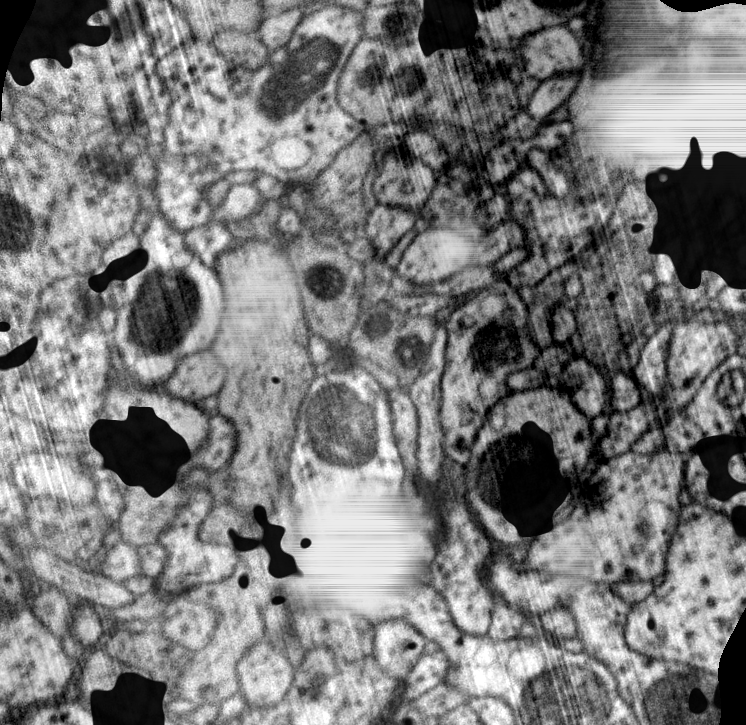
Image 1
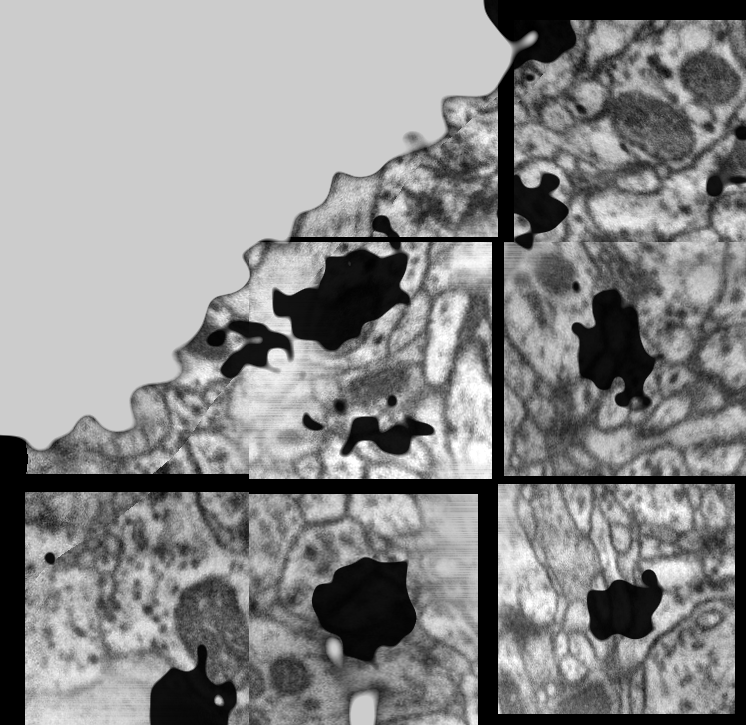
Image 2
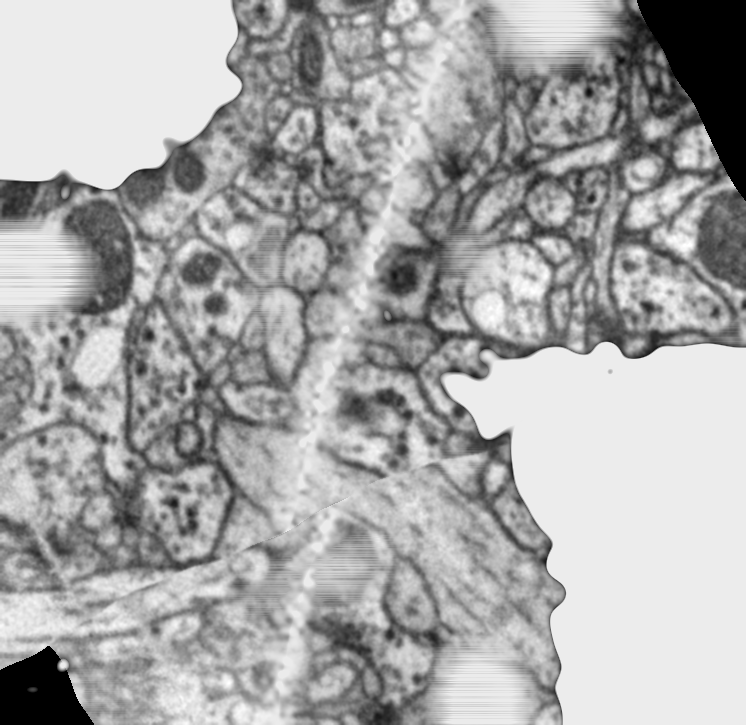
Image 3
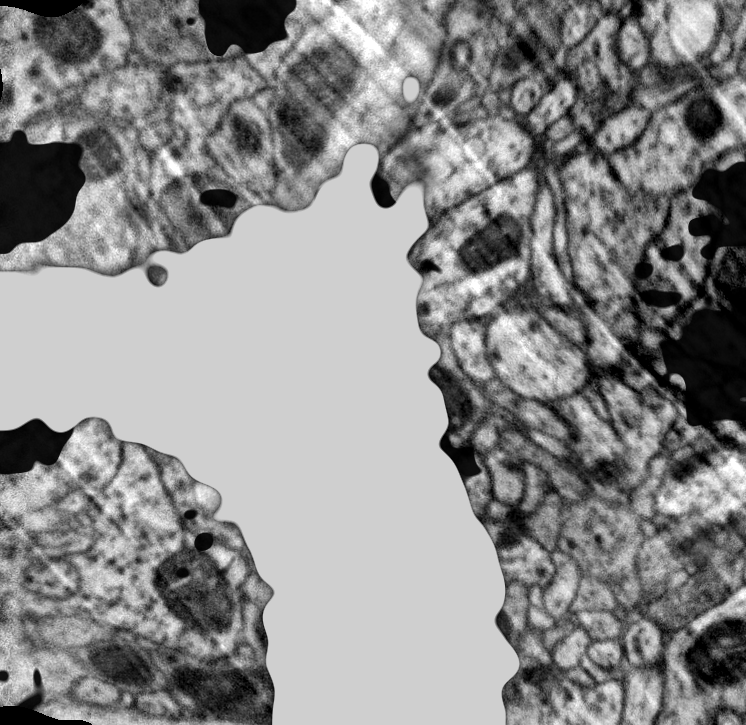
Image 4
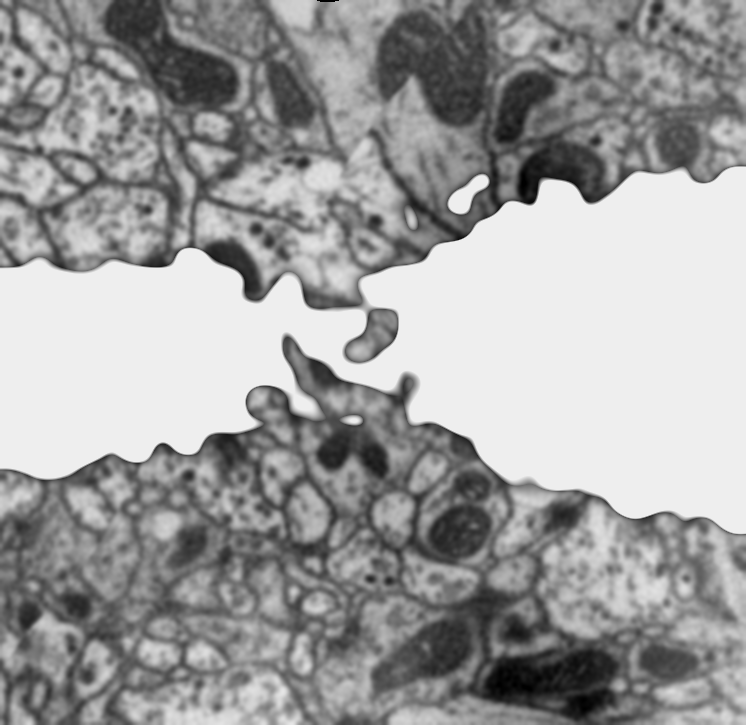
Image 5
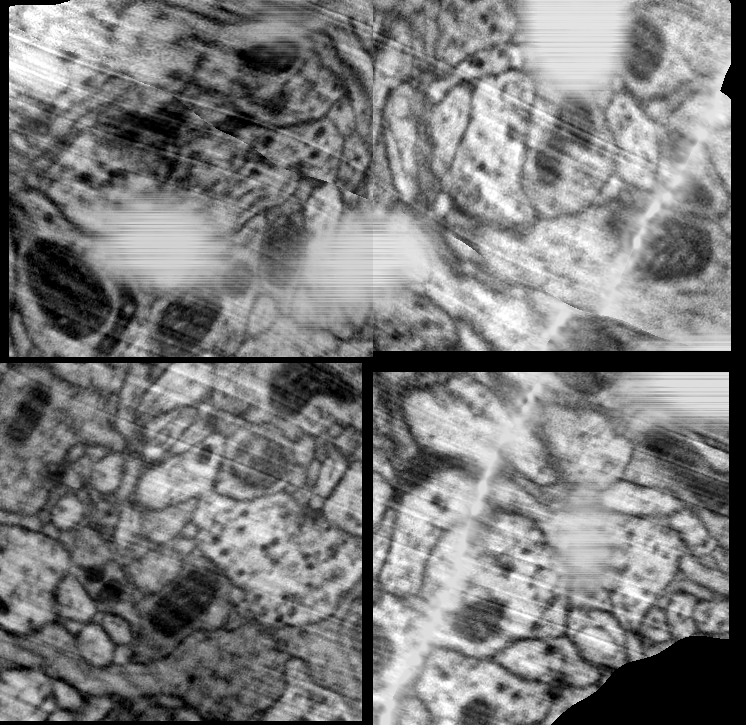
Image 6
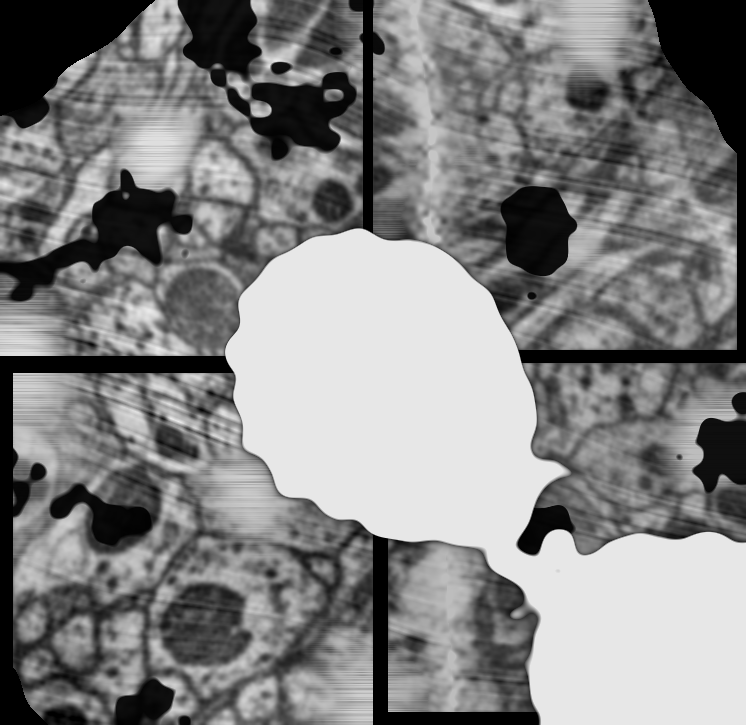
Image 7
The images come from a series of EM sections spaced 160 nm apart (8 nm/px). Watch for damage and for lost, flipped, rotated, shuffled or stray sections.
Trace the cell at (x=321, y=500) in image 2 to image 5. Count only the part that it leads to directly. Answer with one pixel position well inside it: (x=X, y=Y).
(x=236, y=258)

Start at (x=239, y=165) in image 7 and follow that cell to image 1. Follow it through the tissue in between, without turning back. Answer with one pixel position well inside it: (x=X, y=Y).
(x=436, y=252)

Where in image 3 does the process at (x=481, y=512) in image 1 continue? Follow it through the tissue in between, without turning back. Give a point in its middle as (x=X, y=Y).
(x=504, y=291)

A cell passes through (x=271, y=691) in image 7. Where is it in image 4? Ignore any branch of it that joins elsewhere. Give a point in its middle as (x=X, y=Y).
(x=626, y=127)

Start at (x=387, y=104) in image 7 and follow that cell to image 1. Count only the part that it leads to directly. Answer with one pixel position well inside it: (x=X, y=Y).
(x=242, y=200)

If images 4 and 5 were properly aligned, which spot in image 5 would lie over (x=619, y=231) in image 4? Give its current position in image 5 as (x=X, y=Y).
(x=102, y=243)

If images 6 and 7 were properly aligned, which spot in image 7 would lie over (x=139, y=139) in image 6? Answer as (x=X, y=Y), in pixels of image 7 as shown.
(x=464, y=80)

